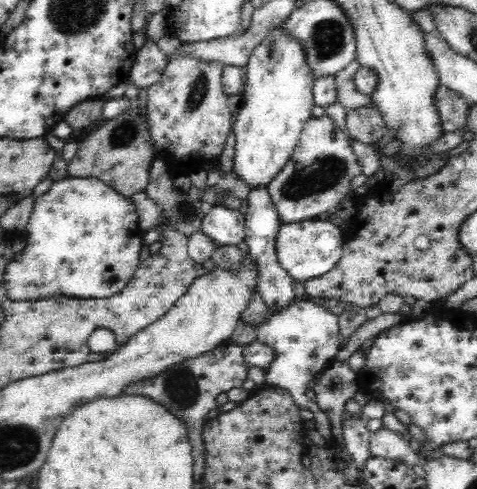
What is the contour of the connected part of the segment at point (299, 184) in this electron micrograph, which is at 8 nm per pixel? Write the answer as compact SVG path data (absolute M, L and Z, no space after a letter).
M325 114L306 122L290 160L274 176L267 189L278 211L279 221L290 225L316 219L322 212L334 212L350 192L352 178L360 174L362 168L352 151L350 137L330 115Z

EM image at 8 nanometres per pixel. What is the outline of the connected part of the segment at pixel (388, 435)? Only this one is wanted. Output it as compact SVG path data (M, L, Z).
M385 427L380 428L370 436L370 457L400 461L410 467L425 462L424 458L414 454L412 441L407 435L400 435Z

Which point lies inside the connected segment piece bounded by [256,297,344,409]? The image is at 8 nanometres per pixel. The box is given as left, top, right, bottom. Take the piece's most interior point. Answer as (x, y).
(305, 337)

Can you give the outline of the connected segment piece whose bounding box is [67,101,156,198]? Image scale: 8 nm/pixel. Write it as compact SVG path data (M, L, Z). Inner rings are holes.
M138 104L128 112L106 120L108 124L94 134L89 134L78 143L76 156L67 162L67 176L74 178L98 178L126 198L131 198L138 192L145 192L149 181L149 171L153 168L156 156L156 143L153 142L148 123L148 113L138 114Z

